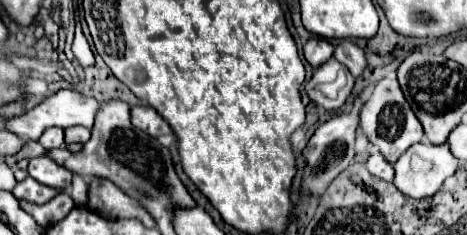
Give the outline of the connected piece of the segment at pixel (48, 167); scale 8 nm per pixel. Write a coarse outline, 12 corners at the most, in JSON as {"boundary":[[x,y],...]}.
{"boundary":[[48,156],[30,160],[28,174],[44,186],[68,190],[72,172]]}

